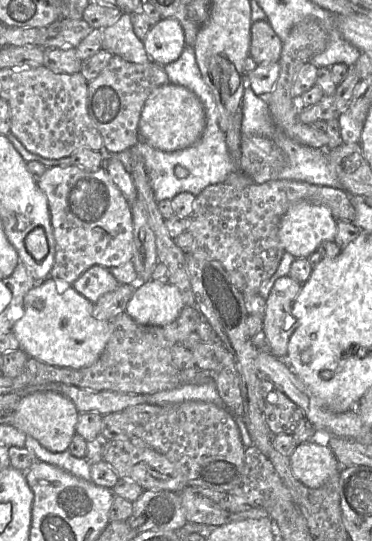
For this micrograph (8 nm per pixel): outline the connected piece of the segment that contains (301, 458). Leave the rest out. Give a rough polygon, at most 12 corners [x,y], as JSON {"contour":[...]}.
{"contour":[[306,442],[290,457],[294,476],[321,487],[340,471],[327,445]]}

